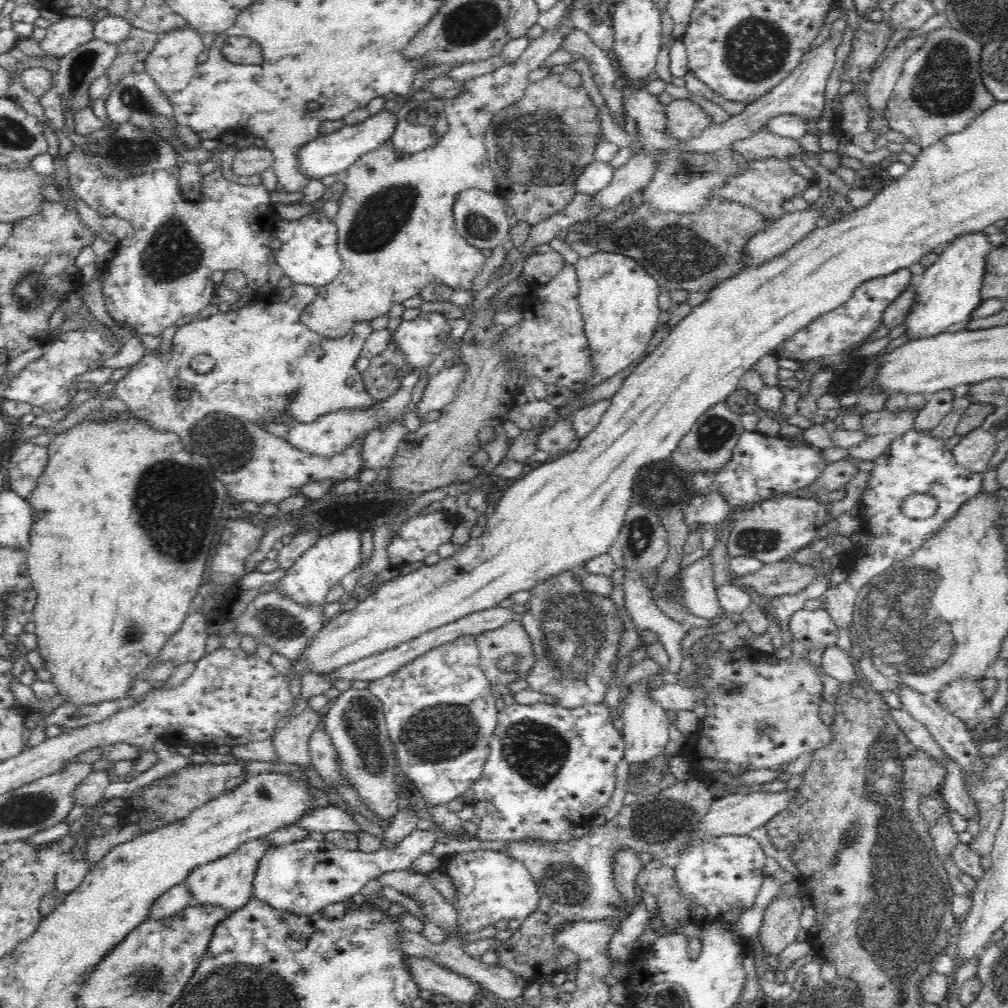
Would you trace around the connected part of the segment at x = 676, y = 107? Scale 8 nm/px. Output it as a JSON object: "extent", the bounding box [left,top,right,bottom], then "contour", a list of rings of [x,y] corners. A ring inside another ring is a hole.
{"extent":[665,99,712,142],"contour":[[[675,99],[665,106],[667,137],[681,142],[698,137],[712,124],[712,118],[690,99]]]}

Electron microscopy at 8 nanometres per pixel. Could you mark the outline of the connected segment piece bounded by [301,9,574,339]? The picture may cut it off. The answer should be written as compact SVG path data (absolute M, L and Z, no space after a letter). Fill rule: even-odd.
M569 9L564 12L564 18L560 18L560 26L544 29L541 37L532 39L516 62L467 80L460 96L443 99L449 129L434 147L406 156L398 153L391 140L388 140L382 144L382 148L368 152L350 166L341 179L345 192L341 194L340 209L334 220L338 225L337 247L342 269L329 286L318 288L318 295L302 313L301 321L310 330L323 337L340 338L348 334L354 323L372 321L388 313L392 306L403 303L416 294L420 295L432 283L443 283L454 291L468 291L472 288L472 280L482 270L486 257L456 232L453 216L455 201L463 191L469 189L481 189L490 193L497 191L498 181L490 169L485 146L486 132L497 112L524 96L529 85L528 74L540 68L548 56L560 49L567 34L573 31L574 23L568 19L568 11Z

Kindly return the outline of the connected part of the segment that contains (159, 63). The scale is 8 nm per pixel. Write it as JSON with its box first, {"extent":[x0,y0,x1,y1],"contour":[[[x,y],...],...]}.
{"extent":[145,24,204,97],"contour":[[[189,24],[176,28],[176,30],[170,30],[159,36],[151,54],[145,58],[145,72],[154,79],[156,86],[166,96],[171,97],[174,92],[180,92],[186,88],[187,84],[190,84],[199,63],[198,55],[204,48],[201,34],[198,34]]]}

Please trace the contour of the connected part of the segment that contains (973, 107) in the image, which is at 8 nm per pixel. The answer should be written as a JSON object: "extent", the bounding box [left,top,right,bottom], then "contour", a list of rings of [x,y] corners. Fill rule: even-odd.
{"extent":[885,26,995,149],"contour":[[[944,26],[925,34],[925,43],[905,58],[901,75],[886,104],[885,120],[890,129],[922,149],[944,136],[962,132],[995,102],[980,75],[983,45],[967,34]]]}

